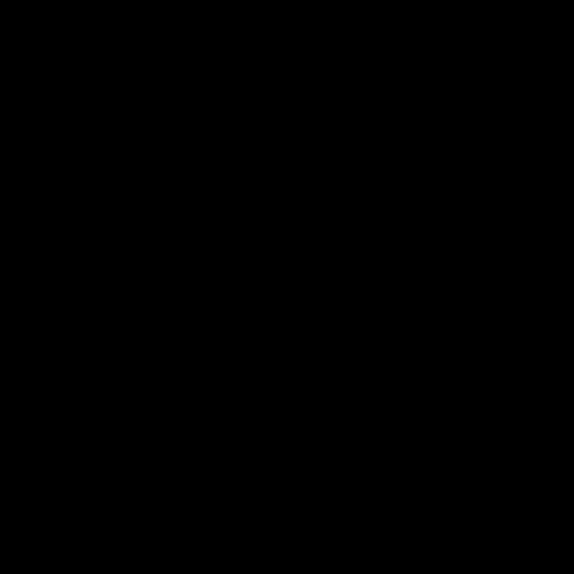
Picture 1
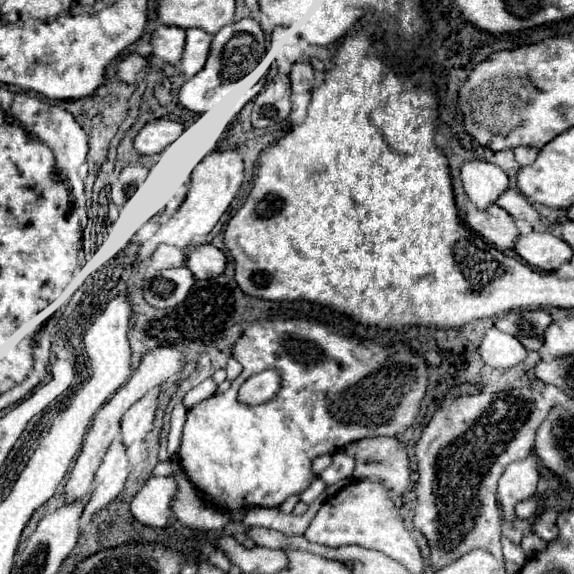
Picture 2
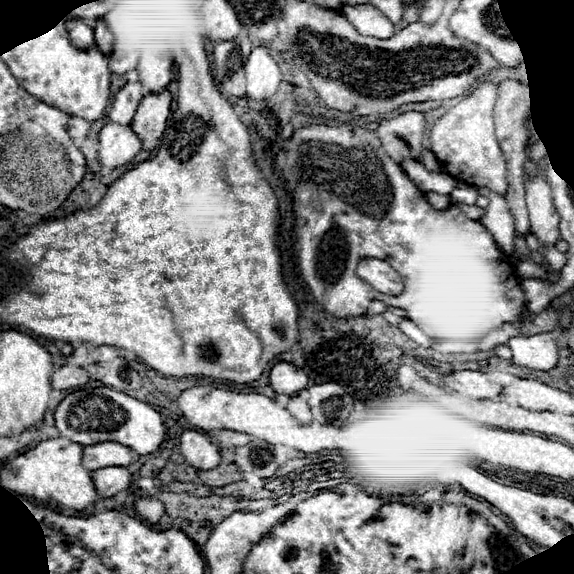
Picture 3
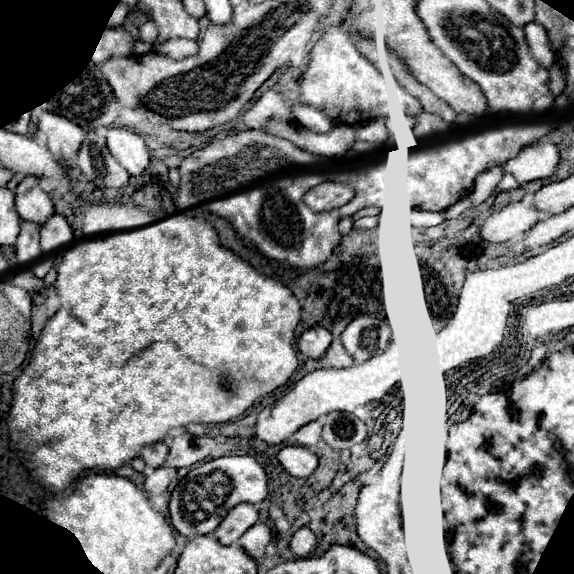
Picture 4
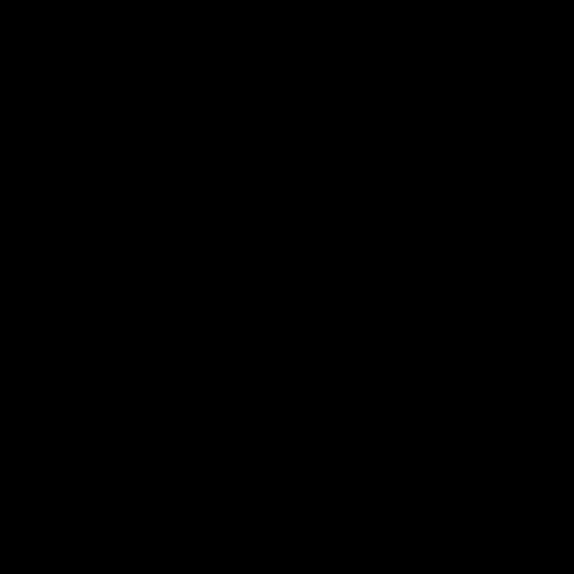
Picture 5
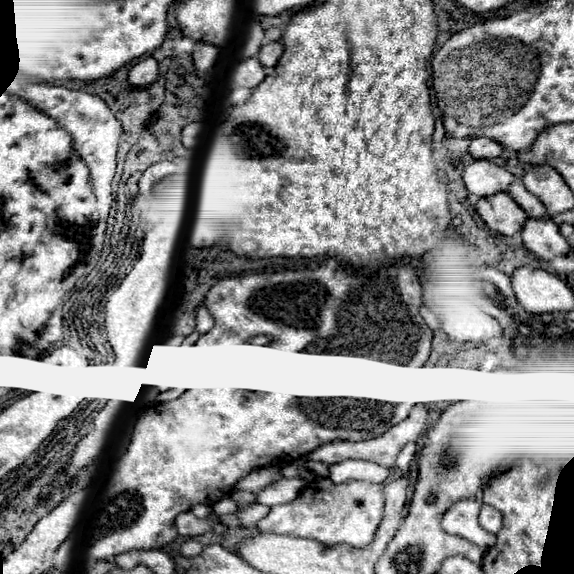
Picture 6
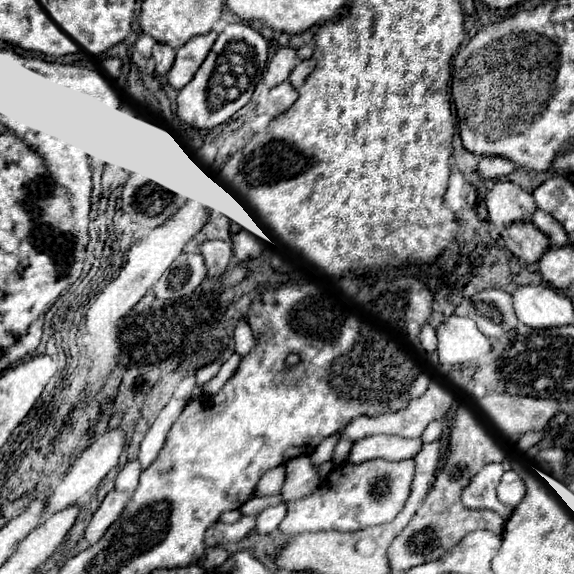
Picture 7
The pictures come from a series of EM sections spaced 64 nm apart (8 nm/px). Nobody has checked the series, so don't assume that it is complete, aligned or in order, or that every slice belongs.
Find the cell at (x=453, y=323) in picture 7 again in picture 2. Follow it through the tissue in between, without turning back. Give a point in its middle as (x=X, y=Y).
(x=499, y=351)

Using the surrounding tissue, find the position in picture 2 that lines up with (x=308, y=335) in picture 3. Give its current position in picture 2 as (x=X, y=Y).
(x=243, y=297)

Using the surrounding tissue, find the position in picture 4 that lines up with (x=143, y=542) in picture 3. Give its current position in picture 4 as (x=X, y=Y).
(x=312, y=571)

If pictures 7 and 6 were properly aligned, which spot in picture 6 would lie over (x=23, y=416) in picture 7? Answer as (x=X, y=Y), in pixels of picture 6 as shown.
(x=50, y=427)

